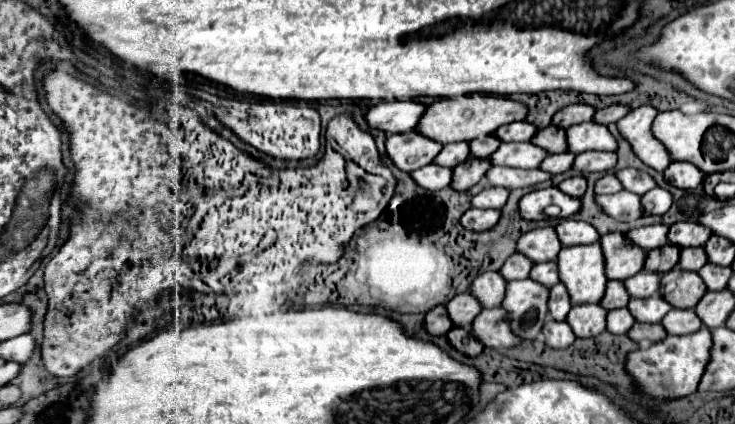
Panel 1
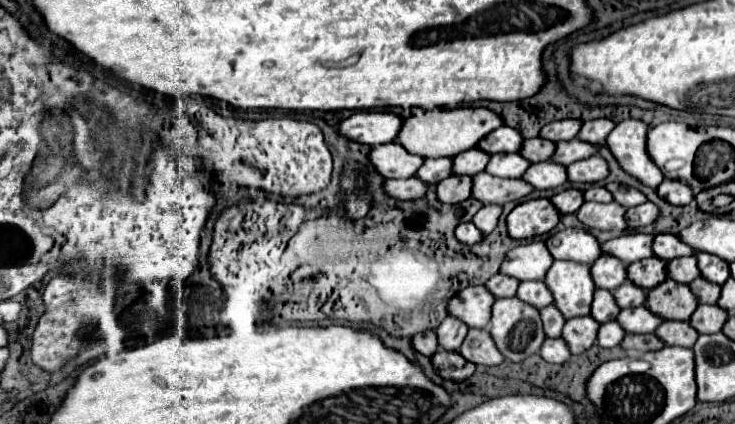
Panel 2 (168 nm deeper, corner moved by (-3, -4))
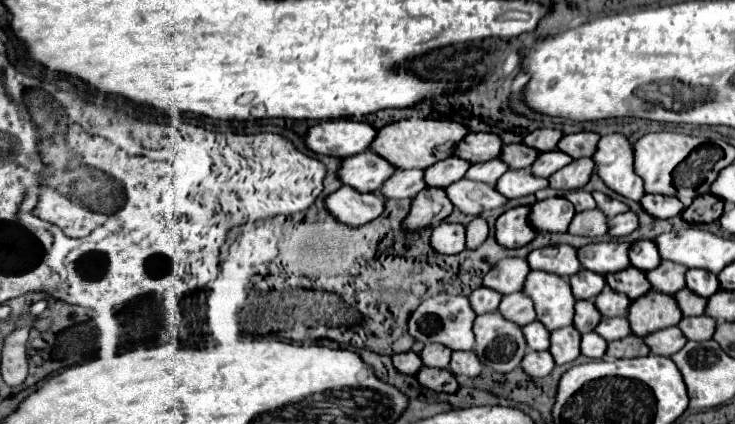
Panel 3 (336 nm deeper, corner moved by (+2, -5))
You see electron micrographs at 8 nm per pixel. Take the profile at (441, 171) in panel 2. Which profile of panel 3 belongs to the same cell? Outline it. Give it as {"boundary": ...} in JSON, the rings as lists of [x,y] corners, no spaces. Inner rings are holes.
{"boundary":[[[398,170],[396,176],[384,182],[380,194],[388,198],[414,198],[424,188],[424,170]]]}

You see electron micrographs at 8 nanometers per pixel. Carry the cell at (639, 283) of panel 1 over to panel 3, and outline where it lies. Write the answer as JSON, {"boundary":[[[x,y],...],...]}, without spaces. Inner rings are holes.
{"boundary":[[[608,286],[596,296],[594,300],[596,308],[602,312],[602,316],[626,316],[628,314],[628,296],[620,296],[618,292],[612,292]]]}

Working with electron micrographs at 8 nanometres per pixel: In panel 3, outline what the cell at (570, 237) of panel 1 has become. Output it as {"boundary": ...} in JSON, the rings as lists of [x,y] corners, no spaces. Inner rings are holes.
{"boundary":[[[568,244],[538,248],[528,254],[528,262],[532,270],[544,270],[558,276],[572,276],[580,270],[578,250]]]}

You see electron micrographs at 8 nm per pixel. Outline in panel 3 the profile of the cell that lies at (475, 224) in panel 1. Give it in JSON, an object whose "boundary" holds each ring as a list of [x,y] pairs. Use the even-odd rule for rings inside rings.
{"boundary":[[[442,222],[432,230],[432,248],[440,254],[458,254],[466,250],[466,228],[462,224]]]}

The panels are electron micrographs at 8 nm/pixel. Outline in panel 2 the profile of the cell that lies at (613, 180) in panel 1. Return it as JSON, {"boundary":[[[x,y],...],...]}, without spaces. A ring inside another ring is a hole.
{"boundary":[[[591,187],[585,191],[585,201],[599,201],[599,203],[611,203],[613,197],[605,187]]]}

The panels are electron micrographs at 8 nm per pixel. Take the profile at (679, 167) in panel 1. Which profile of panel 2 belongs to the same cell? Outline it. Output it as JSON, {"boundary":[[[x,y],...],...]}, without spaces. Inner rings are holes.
{"boundary":[[[665,179],[657,187],[657,195],[671,205],[689,205],[693,201],[693,193],[689,191],[689,187],[685,187],[685,183],[677,183],[669,179]]]}

